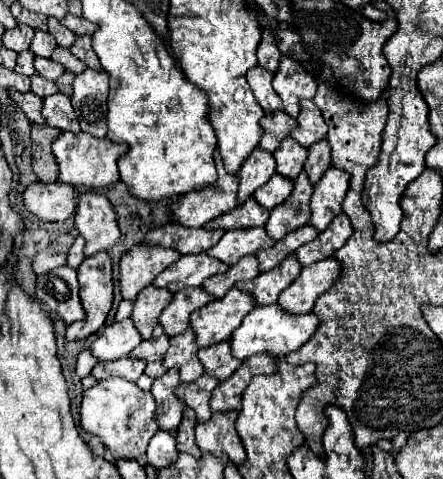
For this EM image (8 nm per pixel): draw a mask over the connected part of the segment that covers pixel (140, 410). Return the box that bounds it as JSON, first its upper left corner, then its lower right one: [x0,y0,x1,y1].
[80,377,158,463]

